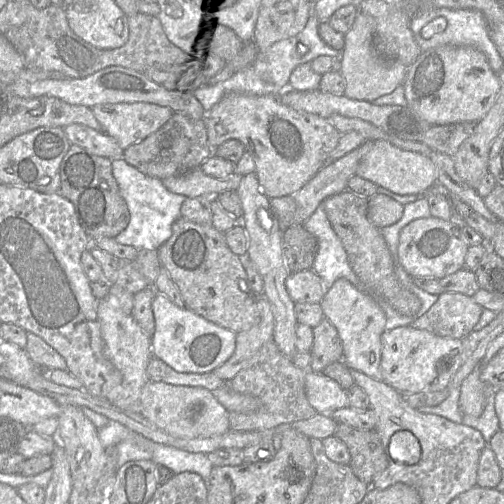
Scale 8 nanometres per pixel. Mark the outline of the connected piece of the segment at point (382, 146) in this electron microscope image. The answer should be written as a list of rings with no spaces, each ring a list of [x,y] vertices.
[[[386,140],[373,141],[372,148],[361,159],[356,175],[399,195],[423,195],[437,182],[437,169],[430,157],[402,150]]]

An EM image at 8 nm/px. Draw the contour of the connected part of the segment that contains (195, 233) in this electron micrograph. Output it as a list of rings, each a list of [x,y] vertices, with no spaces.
[[[180,217],[172,225],[171,237],[158,248],[157,252],[158,252],[158,256],[159,256],[162,268],[164,268],[168,272],[170,278],[178,287],[179,292],[188,309],[198,314],[199,316],[205,318],[206,320],[212,323],[215,323],[228,330],[231,330],[236,334],[251,329],[259,322],[260,313],[258,310],[258,297],[255,296],[249,288],[247,273],[245,270],[245,259],[235,255],[230,250],[230,248],[228,247],[225,241],[224,233],[218,231],[213,225],[197,224],[183,217]]]

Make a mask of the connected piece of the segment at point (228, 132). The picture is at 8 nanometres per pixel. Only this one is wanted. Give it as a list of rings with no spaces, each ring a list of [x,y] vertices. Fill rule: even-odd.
[[[235,92],[228,93],[210,111],[206,113],[205,122],[208,132],[208,143],[213,150],[213,153],[215,149],[221,146],[224,142],[231,139],[239,140],[245,146],[246,152],[249,152],[254,159],[256,165],[255,173],[257,175],[261,189],[270,199],[283,196],[293,196],[295,193],[301,190],[317,174],[317,172],[326,163],[328,163],[328,158],[331,152],[336,148],[341,136],[339,130],[337,130],[334,125],[329,122],[328,119],[319,117],[314,114],[296,111],[293,108],[281,103],[278,95],[250,95]]]

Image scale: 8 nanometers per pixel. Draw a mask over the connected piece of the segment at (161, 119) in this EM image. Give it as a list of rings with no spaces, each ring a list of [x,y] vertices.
[[[168,101],[121,102],[98,104],[92,111],[102,130],[114,138],[124,152],[163,125],[175,107]]]

